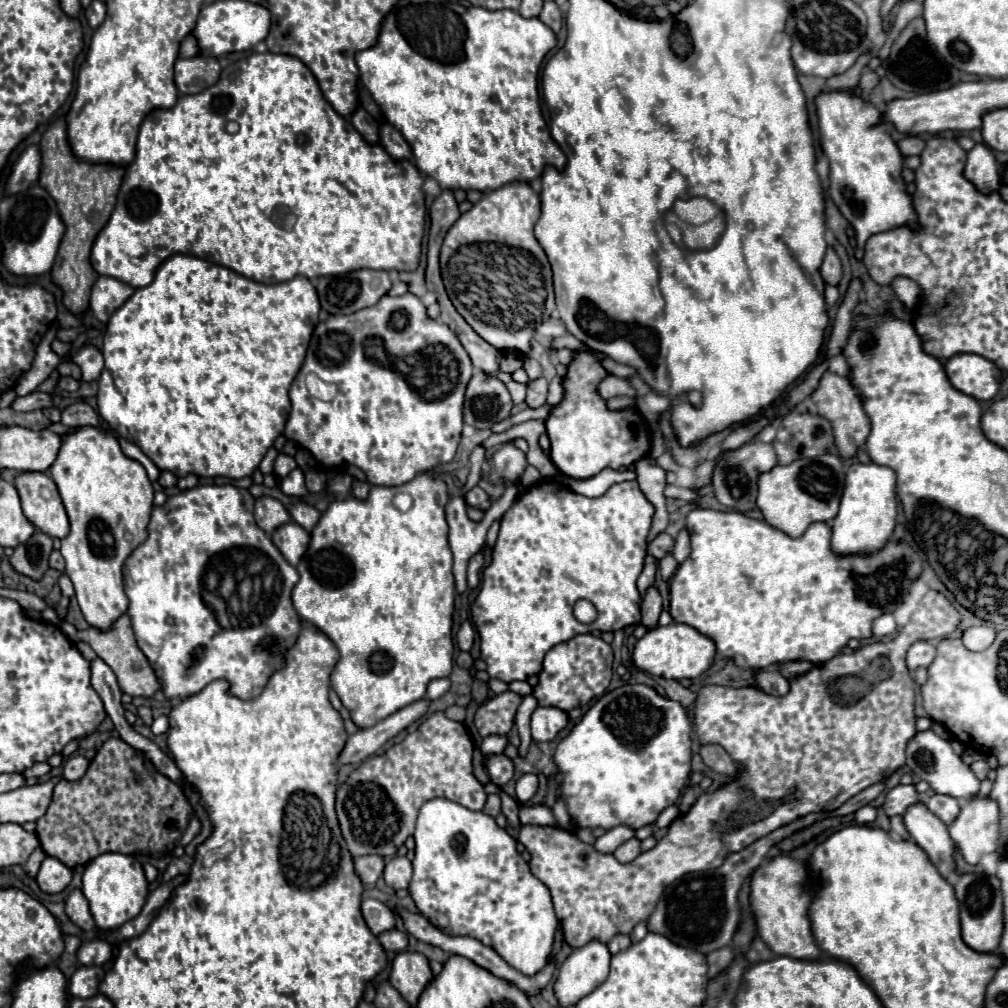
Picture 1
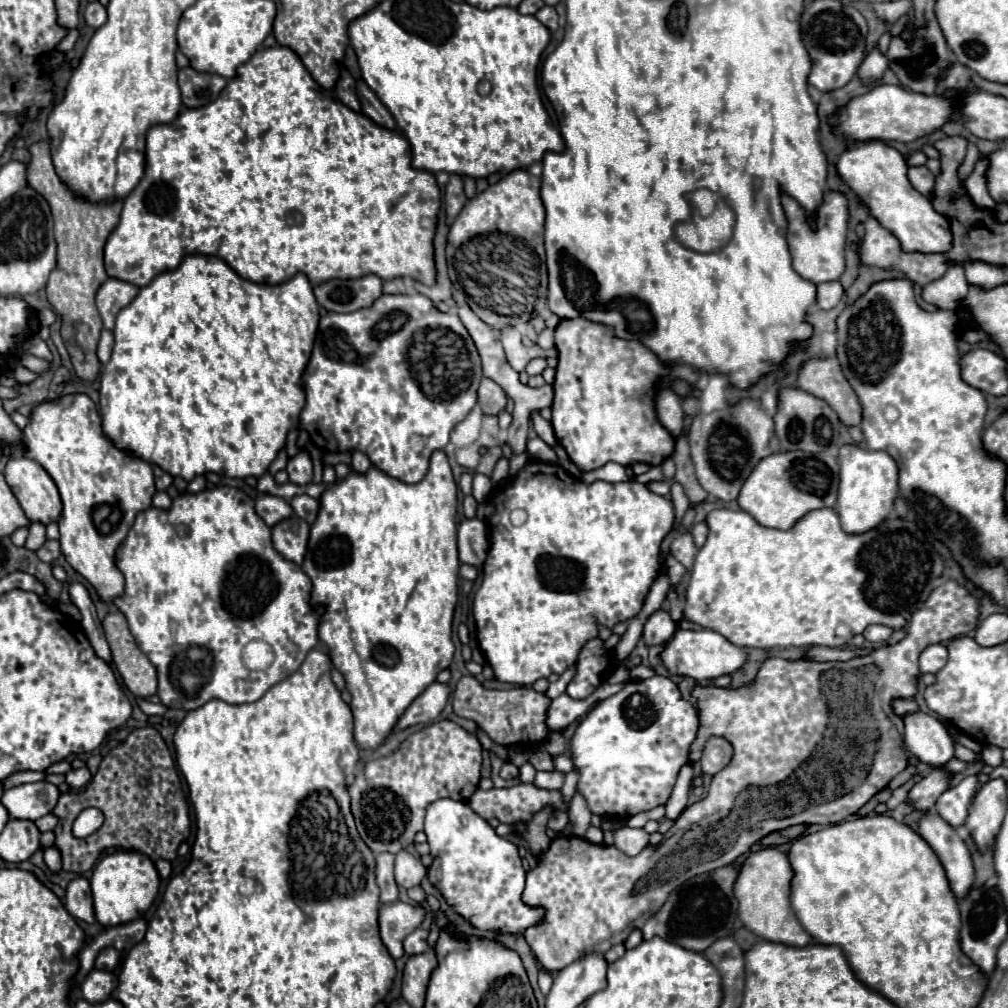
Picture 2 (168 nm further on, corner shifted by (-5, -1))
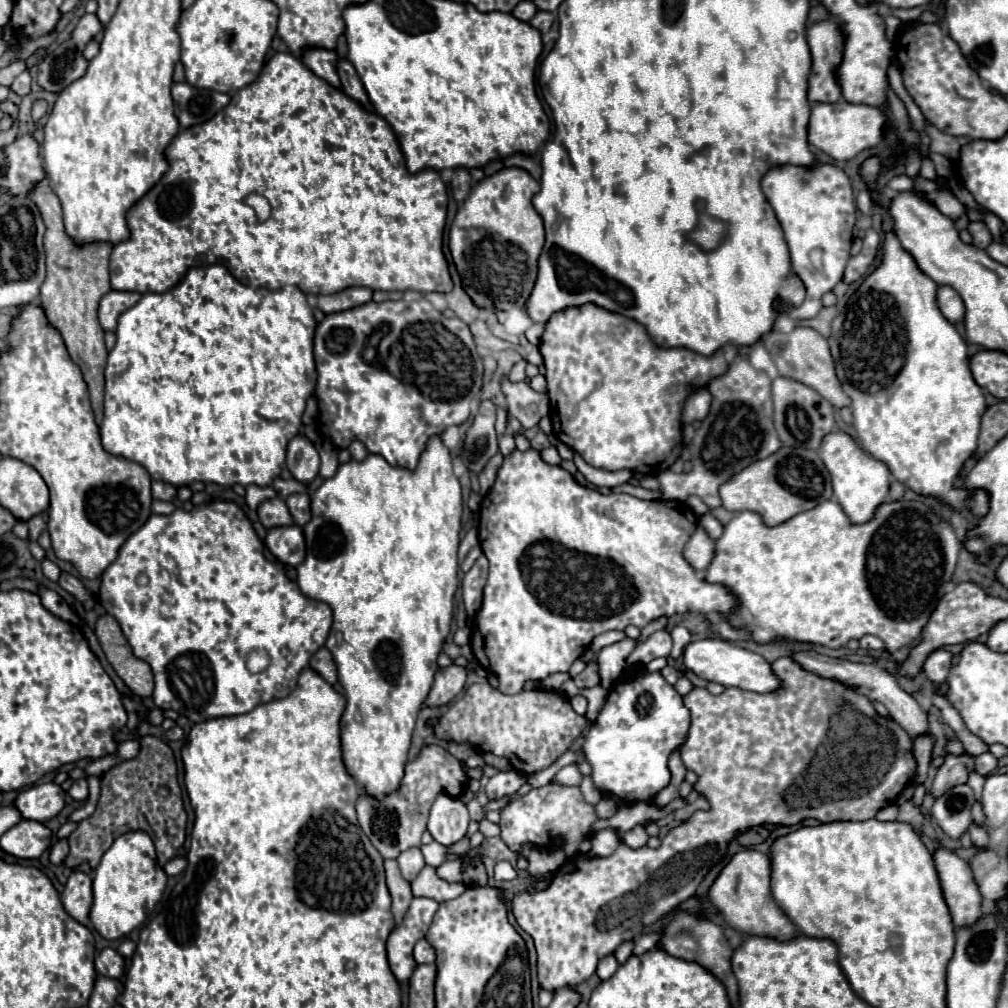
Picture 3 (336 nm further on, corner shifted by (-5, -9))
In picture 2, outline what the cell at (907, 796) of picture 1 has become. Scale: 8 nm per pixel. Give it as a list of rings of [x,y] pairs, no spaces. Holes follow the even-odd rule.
[[[933,769],[925,779],[921,779],[909,793],[909,801],[917,811],[927,813],[933,809],[937,797],[949,789],[951,785],[951,773],[947,769]]]

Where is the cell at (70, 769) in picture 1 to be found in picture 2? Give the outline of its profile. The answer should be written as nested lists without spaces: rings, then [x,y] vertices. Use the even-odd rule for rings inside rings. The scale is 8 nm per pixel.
[[[81,767],[81,769],[73,769],[67,773],[67,783],[73,787],[73,789],[81,789],[89,783],[91,779],[91,773],[87,767]]]

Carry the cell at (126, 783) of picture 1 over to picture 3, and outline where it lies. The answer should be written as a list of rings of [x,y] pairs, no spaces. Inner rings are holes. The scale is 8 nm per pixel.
[[[143,737],[141,751],[135,759],[123,761],[111,767],[101,777],[101,795],[97,801],[95,813],[81,821],[77,829],[69,835],[69,857],[65,865],[69,869],[79,869],[83,863],[89,863],[95,869],[103,853],[113,845],[117,837],[129,831],[145,831],[155,841],[157,863],[163,867],[171,861],[177,849],[185,843],[185,823],[187,813],[183,809],[181,787],[177,783],[177,765],[173,751],[159,737]],[[153,815],[155,815],[155,835],[153,835]]]

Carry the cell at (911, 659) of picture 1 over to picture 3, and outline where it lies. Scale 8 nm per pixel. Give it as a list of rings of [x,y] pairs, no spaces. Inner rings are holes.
[[[937,649],[937,653],[931,653],[923,665],[923,673],[927,675],[927,679],[931,679],[937,685],[943,683],[949,673],[949,667],[951,667],[951,657],[953,655],[945,649]]]

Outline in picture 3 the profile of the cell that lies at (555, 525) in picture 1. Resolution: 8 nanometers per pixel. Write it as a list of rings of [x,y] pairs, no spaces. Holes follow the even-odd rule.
[[[527,449],[525,453],[513,451],[509,457],[503,459],[501,469],[497,471],[497,479],[491,487],[491,491],[483,497],[481,513],[479,513],[479,543],[489,559],[489,579],[483,589],[483,603],[481,609],[475,615],[475,631],[471,637],[471,647],[477,657],[477,661],[497,675],[499,679],[499,691],[505,695],[515,695],[523,689],[525,681],[541,681],[553,673],[567,673],[575,659],[583,655],[583,651],[589,647],[595,635],[617,629],[623,631],[627,625],[645,627],[645,623],[651,623],[653,619],[661,615],[675,615],[685,611],[697,611],[697,613],[729,613],[737,601],[735,597],[723,587],[723,585],[711,585],[697,577],[697,573],[691,569],[691,565],[683,559],[681,551],[689,537],[693,535],[697,527],[697,519],[693,511],[685,505],[673,505],[671,501],[641,501],[625,493],[599,493],[593,487],[579,485],[569,471],[563,467],[551,467],[545,461],[541,461],[539,451]]]

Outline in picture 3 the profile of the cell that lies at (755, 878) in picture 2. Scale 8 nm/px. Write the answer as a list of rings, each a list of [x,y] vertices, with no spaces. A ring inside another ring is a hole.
[[[753,849],[737,853],[711,885],[709,901],[723,913],[725,921],[733,929],[745,935],[771,937],[777,941],[789,941],[793,937],[799,937],[797,927],[789,921],[789,917],[781,911],[781,907],[771,897],[771,857],[769,855],[763,855]]]

